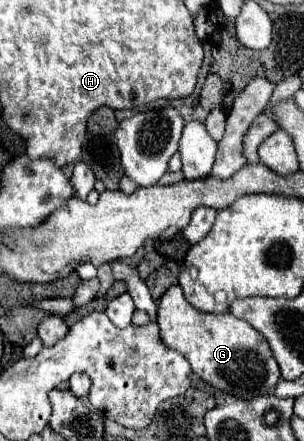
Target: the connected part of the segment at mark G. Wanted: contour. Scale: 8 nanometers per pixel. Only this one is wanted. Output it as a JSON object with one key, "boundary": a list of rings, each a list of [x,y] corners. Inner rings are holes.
{"boundary":[[[170,286],[158,300],[160,338],[168,348],[180,352],[206,384],[236,398],[258,398],[270,394],[280,380],[280,368],[272,356],[266,338],[246,320],[234,314],[210,314],[196,310],[182,294],[182,288]]]}

